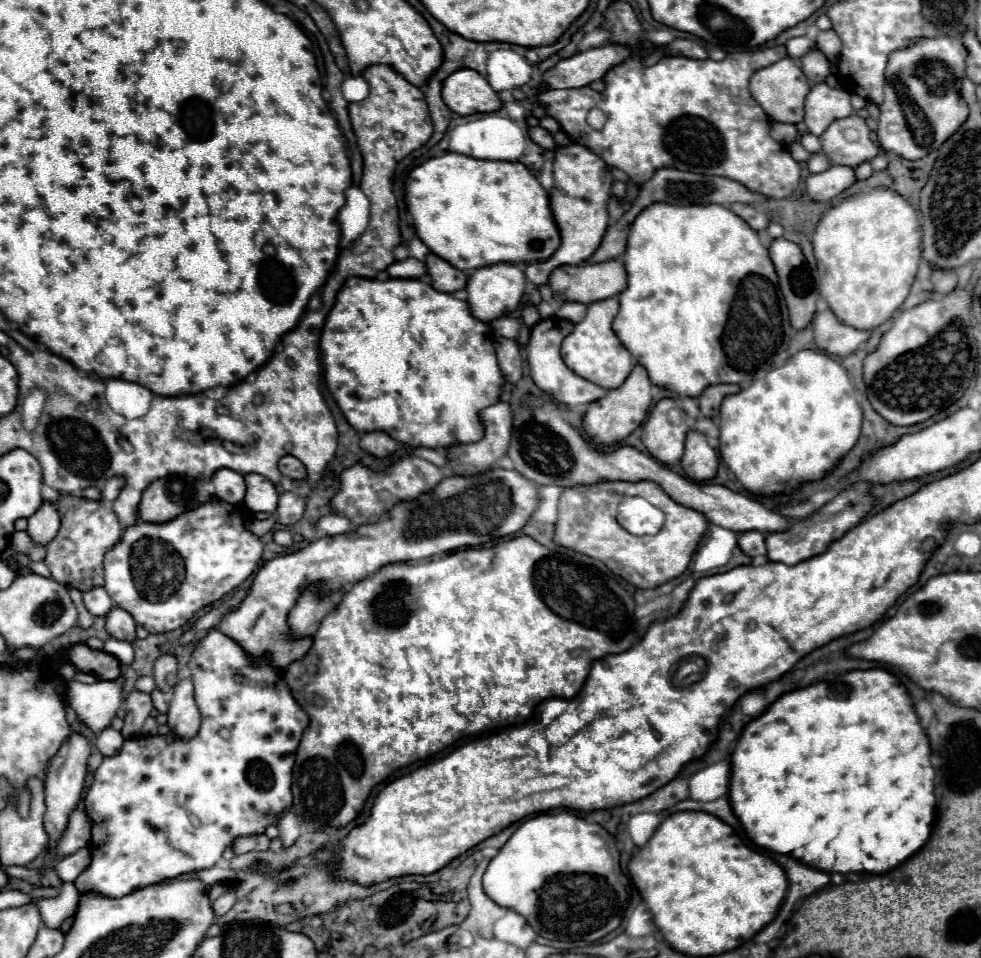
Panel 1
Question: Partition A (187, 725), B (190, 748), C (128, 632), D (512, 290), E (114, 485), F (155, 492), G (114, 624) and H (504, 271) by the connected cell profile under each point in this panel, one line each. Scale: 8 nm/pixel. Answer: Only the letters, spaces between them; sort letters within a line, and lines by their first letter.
A
B
C G
D H
E
F

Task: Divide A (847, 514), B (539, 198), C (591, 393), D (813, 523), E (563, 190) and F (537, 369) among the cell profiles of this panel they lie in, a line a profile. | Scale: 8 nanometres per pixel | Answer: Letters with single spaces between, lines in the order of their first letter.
A D
B
C F
E

